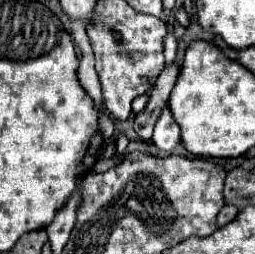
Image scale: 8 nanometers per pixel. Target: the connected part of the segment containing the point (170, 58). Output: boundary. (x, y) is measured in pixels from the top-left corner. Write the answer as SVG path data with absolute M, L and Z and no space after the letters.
M173 32L168 33L166 35L166 39L164 39L164 53L166 53L166 65L174 63L174 59L176 59L176 47L178 47L178 43L176 43L176 39L174 39Z

